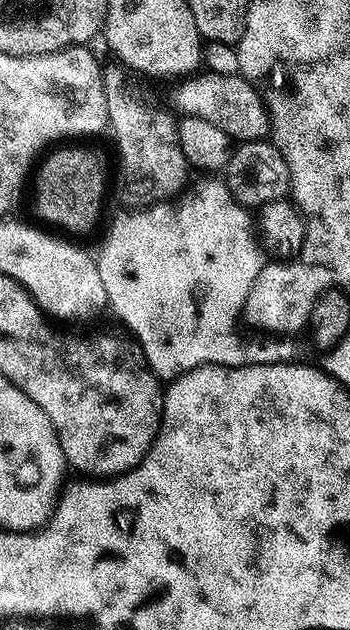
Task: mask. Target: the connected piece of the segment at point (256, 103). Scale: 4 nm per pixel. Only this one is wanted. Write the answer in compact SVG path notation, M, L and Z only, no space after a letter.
M203 71L190 76L180 85L183 86L177 91L177 105L182 109L182 114L215 123L219 131L223 131L237 143L259 141L270 136L269 108L265 106L257 88L244 77L235 73L219 75L212 71Z

